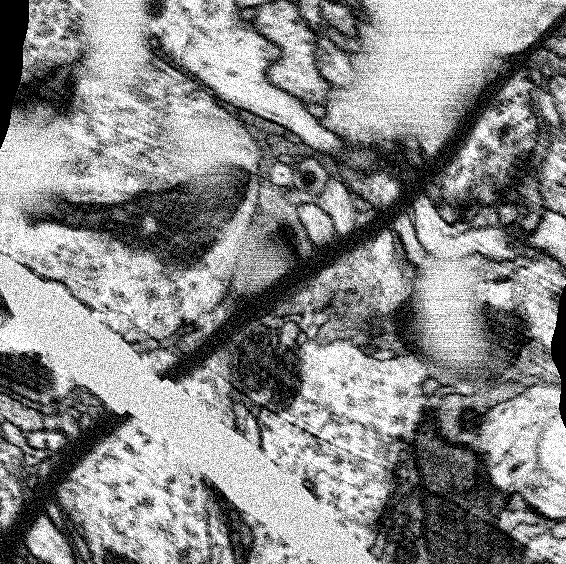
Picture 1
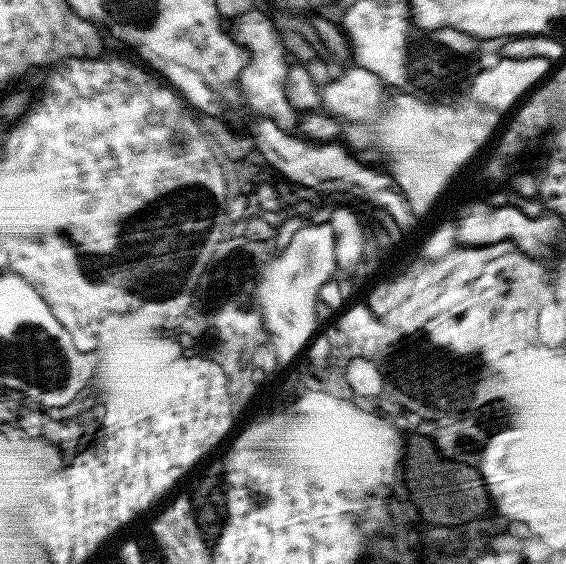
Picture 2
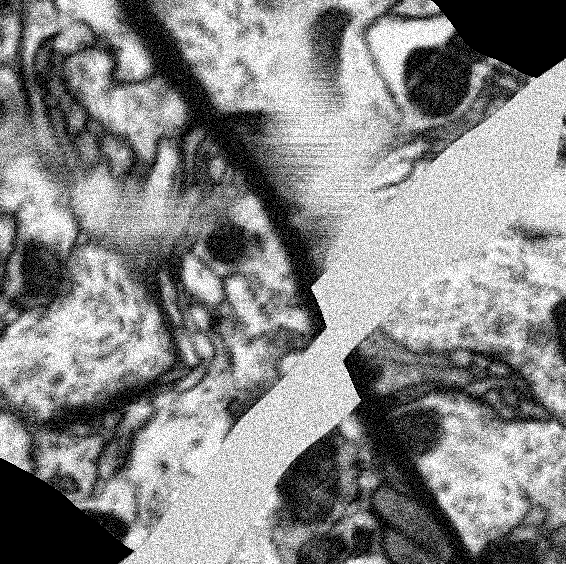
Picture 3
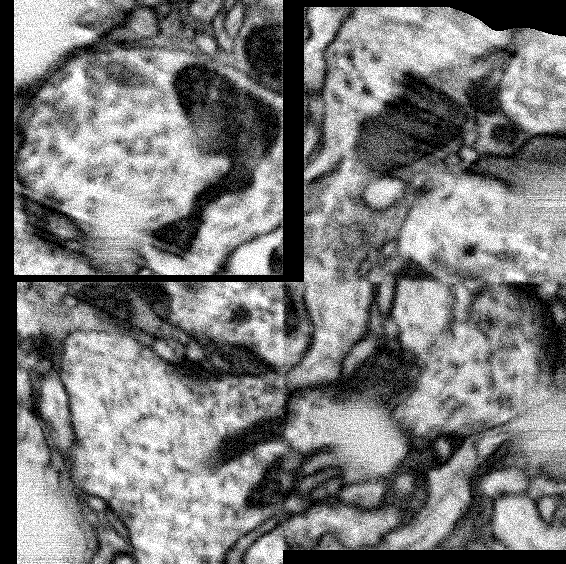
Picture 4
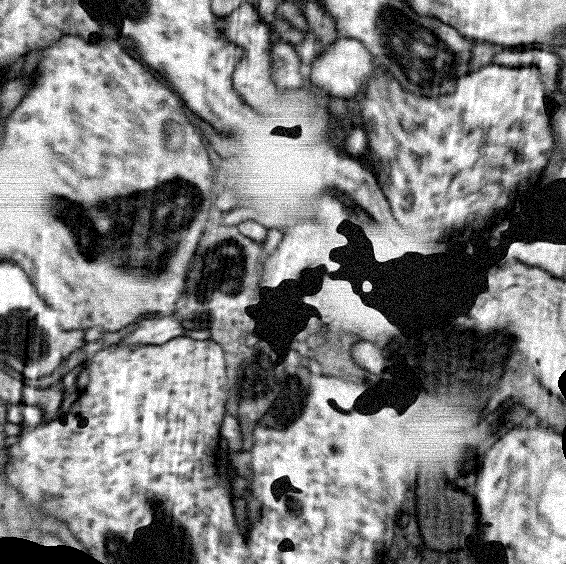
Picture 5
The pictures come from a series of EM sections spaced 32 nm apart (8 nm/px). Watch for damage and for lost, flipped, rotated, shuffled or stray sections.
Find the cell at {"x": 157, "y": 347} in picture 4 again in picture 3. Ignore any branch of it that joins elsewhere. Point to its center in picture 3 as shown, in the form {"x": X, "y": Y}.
{"x": 461, "y": 359}

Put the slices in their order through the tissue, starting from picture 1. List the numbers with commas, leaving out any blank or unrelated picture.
1, 5, 4, 2, 3

